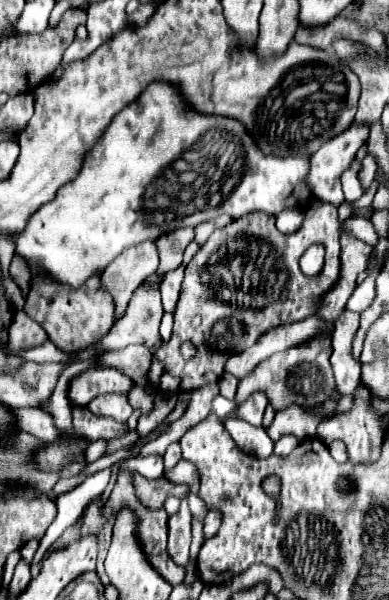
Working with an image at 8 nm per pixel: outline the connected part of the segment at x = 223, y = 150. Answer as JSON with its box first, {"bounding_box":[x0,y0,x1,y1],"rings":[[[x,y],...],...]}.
{"bounding_box":[16,83,310,289],"rings":[[[152,83],[146,87],[146,91],[130,103],[126,109],[114,117],[110,127],[106,129],[102,141],[94,145],[94,149],[84,159],[84,165],[78,173],[78,177],[66,185],[62,185],[56,193],[56,197],[42,205],[34,215],[30,215],[24,231],[16,237],[16,253],[26,261],[26,265],[36,273],[46,273],[46,277],[66,283],[74,289],[82,287],[90,277],[104,271],[104,267],[110,265],[126,247],[138,245],[144,239],[150,239],[150,225],[144,221],[144,193],[148,183],[152,183],[166,167],[170,167],[176,159],[186,157],[200,157],[208,155],[214,161],[220,161],[218,157],[224,157],[224,175],[230,177],[232,167],[232,187],[228,195],[222,199],[218,207],[212,211],[196,211],[182,219],[182,225],[196,227],[202,221],[210,221],[222,213],[228,213],[230,217],[242,217],[252,211],[264,211],[268,215],[278,215],[286,207],[306,207],[310,201],[310,191],[304,185],[304,175],[308,173],[308,157],[266,157],[260,155],[260,149],[252,141],[252,137],[246,133],[242,123],[226,117],[206,117],[200,113],[194,113],[180,97],[176,87],[170,87],[166,83]]]}

